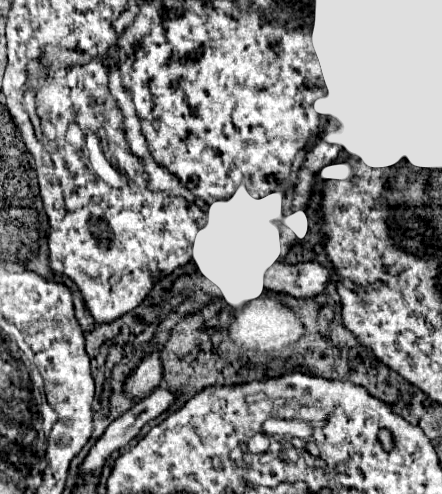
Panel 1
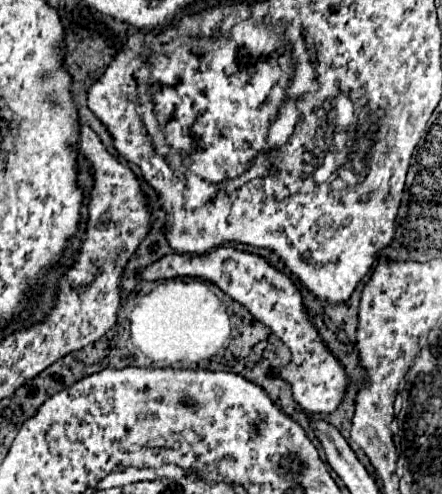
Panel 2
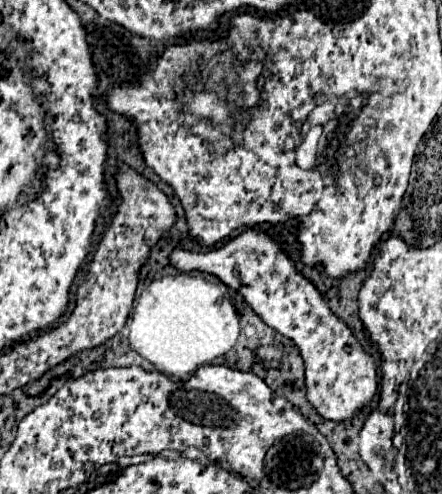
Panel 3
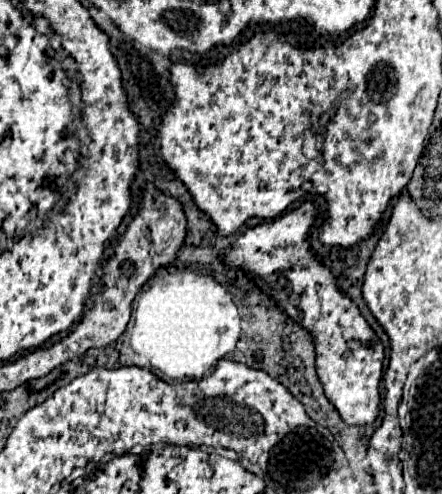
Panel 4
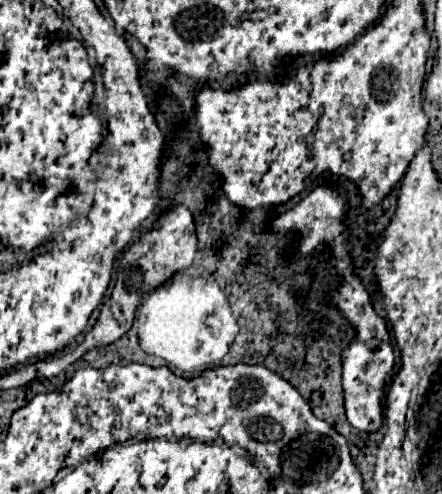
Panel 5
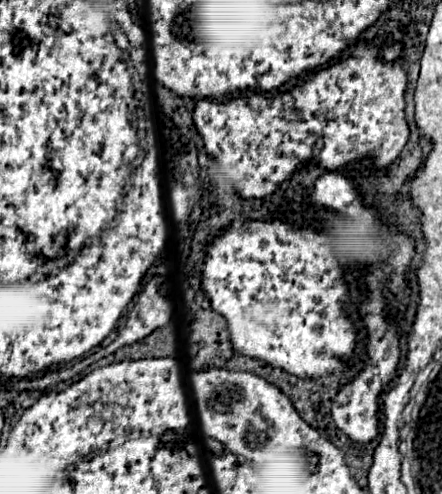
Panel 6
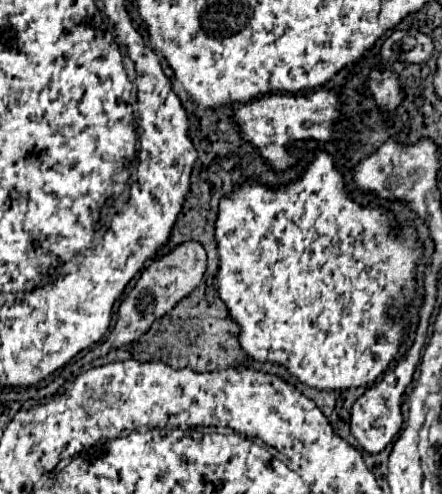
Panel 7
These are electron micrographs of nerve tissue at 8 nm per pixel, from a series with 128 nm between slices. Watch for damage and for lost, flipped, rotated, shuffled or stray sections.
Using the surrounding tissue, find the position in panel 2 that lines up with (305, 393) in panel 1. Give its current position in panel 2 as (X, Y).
(136, 393)

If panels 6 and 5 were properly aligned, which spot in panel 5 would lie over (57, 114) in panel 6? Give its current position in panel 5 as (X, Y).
(42, 116)

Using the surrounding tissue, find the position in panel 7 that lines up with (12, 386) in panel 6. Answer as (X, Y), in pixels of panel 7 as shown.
(3, 387)

